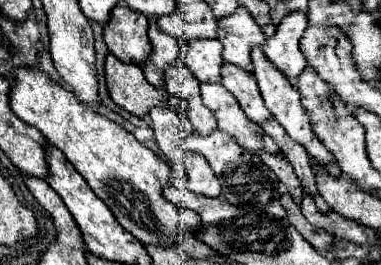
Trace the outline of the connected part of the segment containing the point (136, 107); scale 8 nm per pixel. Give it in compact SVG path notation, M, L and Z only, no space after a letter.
M113 54L105 56L105 80L111 100L135 116L145 116L155 106L169 106L165 88L149 86L141 66L125 64Z

